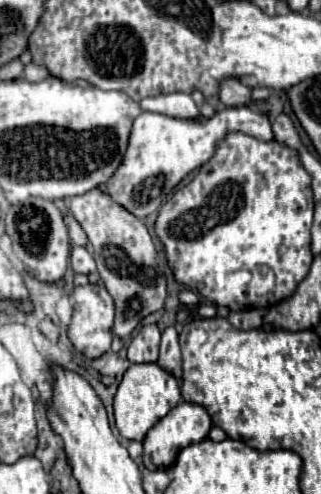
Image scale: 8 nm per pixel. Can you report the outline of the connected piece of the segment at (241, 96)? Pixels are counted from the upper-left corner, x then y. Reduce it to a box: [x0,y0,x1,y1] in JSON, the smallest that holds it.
[218,78,250,106]

